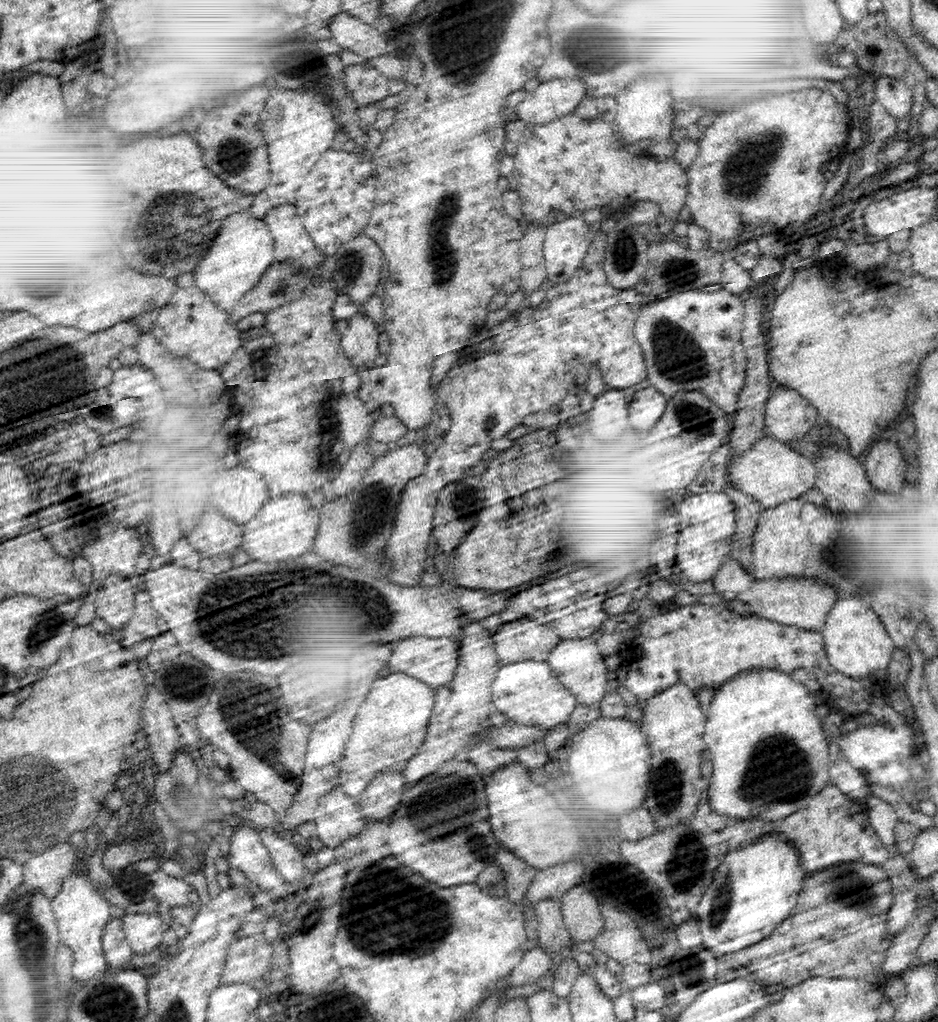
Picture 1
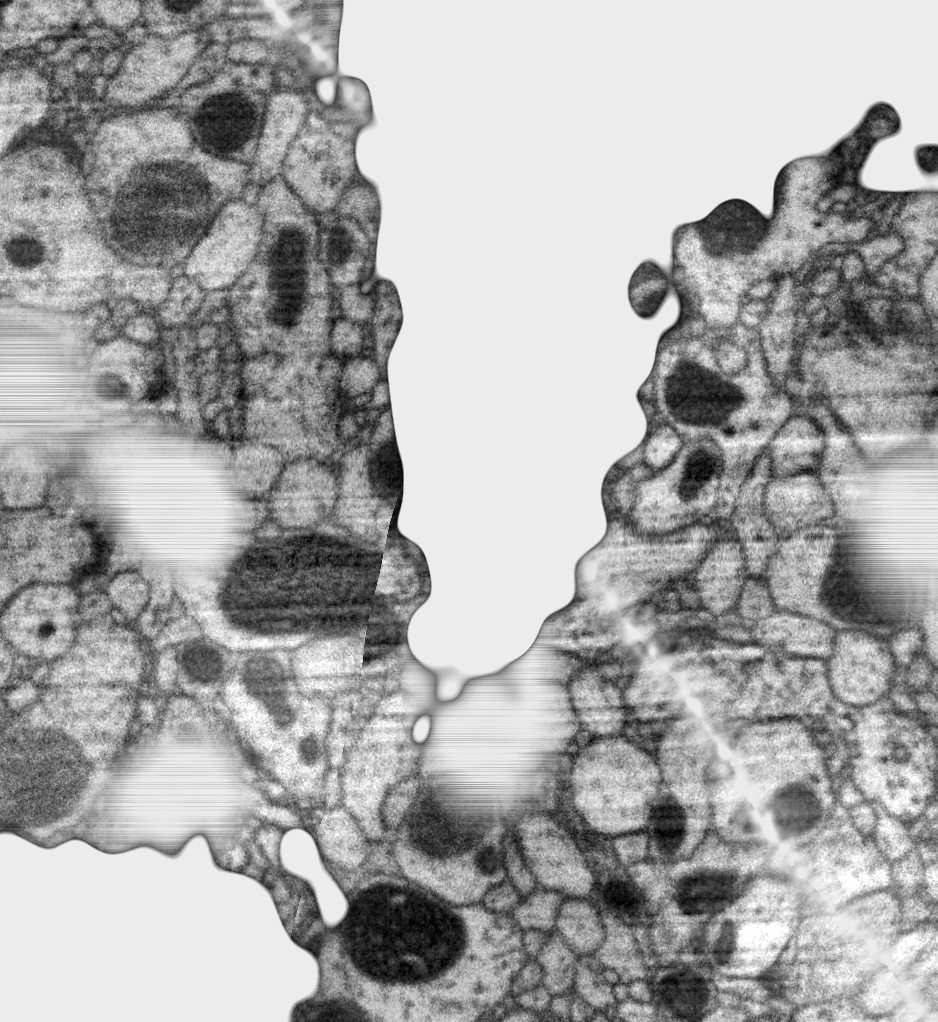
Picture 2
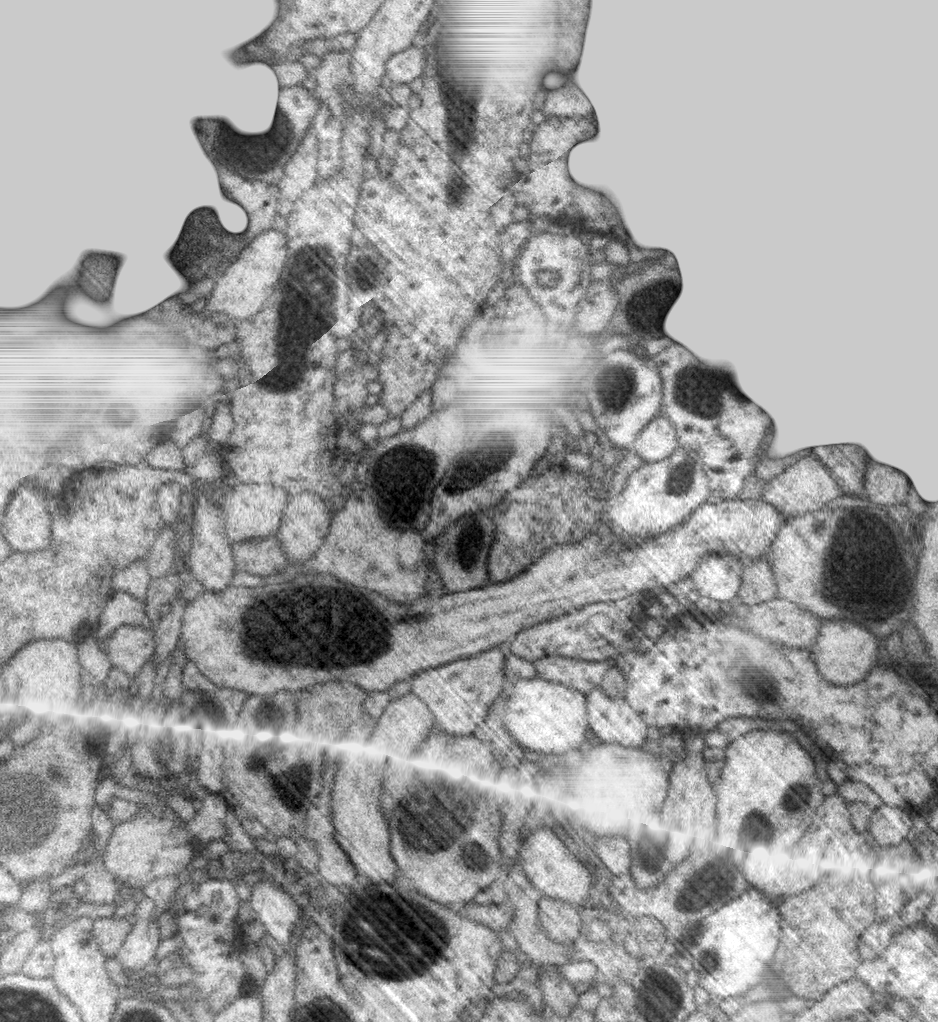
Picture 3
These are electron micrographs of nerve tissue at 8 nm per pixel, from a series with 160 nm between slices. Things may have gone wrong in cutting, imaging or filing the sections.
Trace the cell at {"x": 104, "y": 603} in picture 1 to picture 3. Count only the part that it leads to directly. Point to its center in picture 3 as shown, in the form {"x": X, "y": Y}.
{"x": 130, "y": 650}

